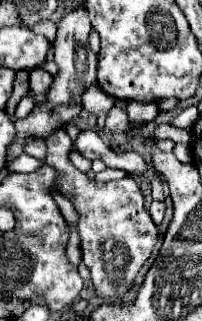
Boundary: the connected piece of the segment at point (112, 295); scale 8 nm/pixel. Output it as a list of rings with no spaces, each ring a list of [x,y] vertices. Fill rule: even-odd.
[[[66,130],[54,132],[46,140],[46,164],[60,172],[56,184],[60,192],[74,202],[74,208],[80,214],[78,234],[82,242],[82,260],[92,274],[94,292],[108,302],[118,302],[126,298],[136,280],[136,274],[150,258],[154,244],[158,242],[158,228],[154,226],[150,214],[144,210],[144,194],[134,176],[128,174],[122,180],[112,182],[90,180],[68,160],[70,146],[72,140]]]

